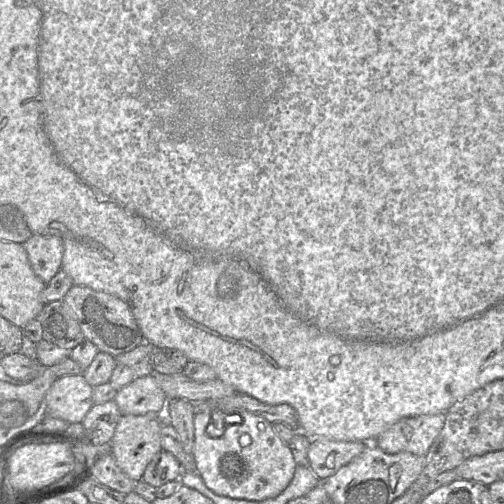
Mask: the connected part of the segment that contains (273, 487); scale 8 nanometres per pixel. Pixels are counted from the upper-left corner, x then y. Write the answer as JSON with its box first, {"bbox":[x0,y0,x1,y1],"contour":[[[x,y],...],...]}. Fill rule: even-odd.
{"bbox":[193,402,297,501],"contour":[[[210,402],[194,404],[193,456],[196,472],[200,475],[206,487],[220,496],[249,501],[264,501],[274,498],[287,488],[294,476],[297,464],[289,446],[275,434],[274,423],[242,409],[234,413],[226,413],[213,410],[215,405]],[[234,414],[241,417],[241,422],[226,424],[226,417]]]}

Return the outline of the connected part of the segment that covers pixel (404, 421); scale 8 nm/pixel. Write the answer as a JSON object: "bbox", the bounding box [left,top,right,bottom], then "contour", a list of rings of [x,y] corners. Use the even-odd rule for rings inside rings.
{"bbox":[372,413,445,457],"contour":[[[445,413],[402,418],[372,443],[387,454],[410,452],[425,457],[445,423]]]}

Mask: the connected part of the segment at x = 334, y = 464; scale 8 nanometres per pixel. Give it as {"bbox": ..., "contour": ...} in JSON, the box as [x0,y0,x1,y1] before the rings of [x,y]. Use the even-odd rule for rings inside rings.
{"bbox":[308,439,367,480],"contour":[[[312,439],[308,449],[308,467],[321,480],[326,480],[350,463],[365,449],[367,442]]]}

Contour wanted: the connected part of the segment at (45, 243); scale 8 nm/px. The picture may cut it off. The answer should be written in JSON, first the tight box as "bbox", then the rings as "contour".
{"bbox":[23,234,63,284],"contour":[[[33,234],[23,244],[35,275],[45,284],[61,269],[63,240],[55,235]]]}

